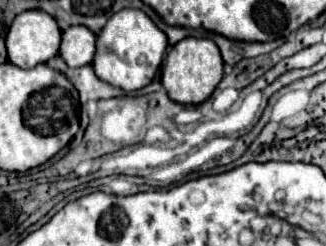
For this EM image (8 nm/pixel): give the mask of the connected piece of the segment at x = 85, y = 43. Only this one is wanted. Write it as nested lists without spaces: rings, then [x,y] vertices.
[[[69,26],[63,30],[59,54],[69,68],[91,64],[95,56],[95,34],[85,26]]]

